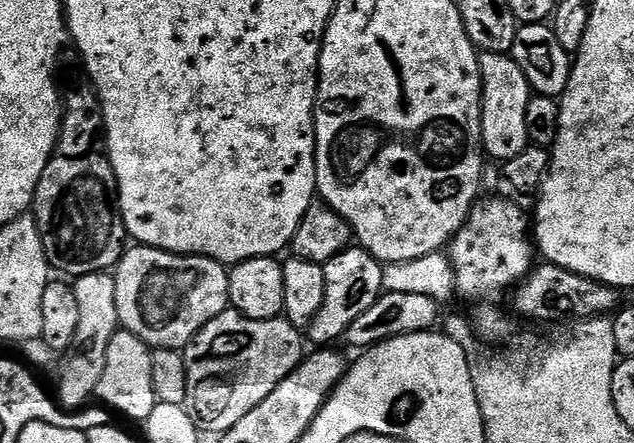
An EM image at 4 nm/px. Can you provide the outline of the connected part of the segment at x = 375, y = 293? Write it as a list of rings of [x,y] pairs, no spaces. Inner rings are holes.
[[[352,249],[344,250],[342,254],[336,254],[330,262],[324,263],[325,268],[325,291],[323,292],[323,308],[315,316],[315,320],[307,328],[307,338],[314,347],[325,348],[333,341],[344,339],[347,328],[379,300],[385,285],[383,284],[383,272],[385,266],[376,258],[366,257],[362,266],[353,266]]]

